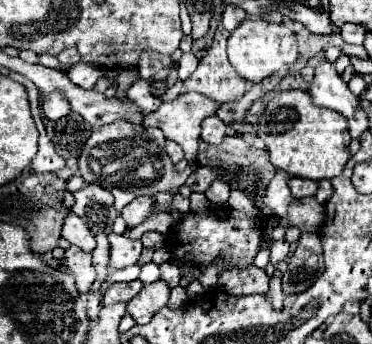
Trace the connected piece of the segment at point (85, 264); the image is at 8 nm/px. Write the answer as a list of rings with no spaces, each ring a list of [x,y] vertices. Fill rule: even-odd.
[[[69,247],[65,249],[65,259],[67,259],[67,267],[71,267],[75,279],[77,279],[77,289],[83,293],[83,291],[89,291],[91,285],[95,283],[95,267],[91,263],[91,253],[85,253],[81,251],[79,247]]]

